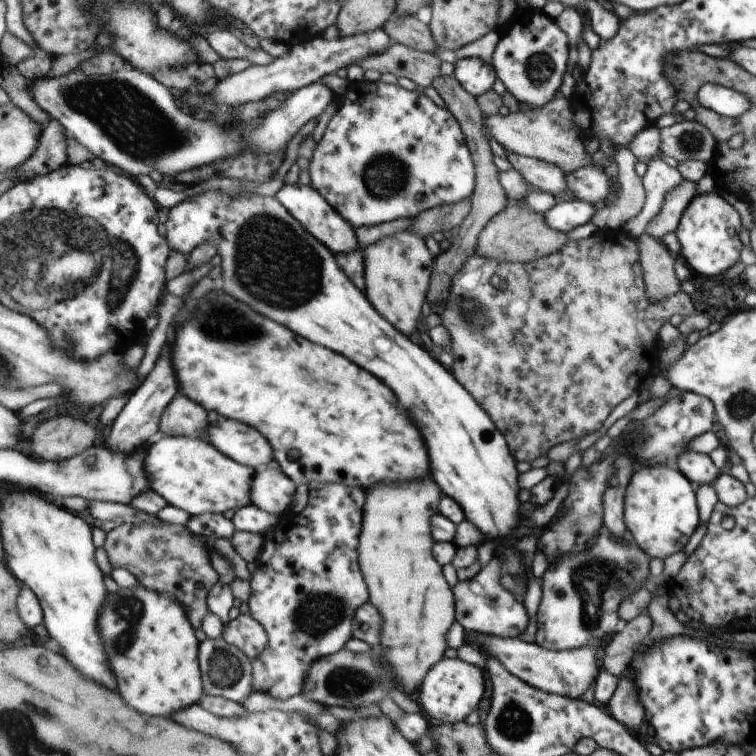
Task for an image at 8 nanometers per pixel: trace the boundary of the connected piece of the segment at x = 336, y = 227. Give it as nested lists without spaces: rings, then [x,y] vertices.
[[[284,182],[283,187],[280,188],[275,196],[283,206],[288,207],[293,216],[305,227],[305,230],[313,234],[333,254],[337,254],[337,252],[345,254],[345,252],[351,252],[351,250],[358,247],[352,225],[345,222],[345,219],[341,218],[341,215],[337,214],[337,211],[333,210],[333,207],[329,206],[329,203],[325,202],[324,198],[321,198],[321,194],[313,188],[312,184],[303,186],[303,184],[287,184]]]

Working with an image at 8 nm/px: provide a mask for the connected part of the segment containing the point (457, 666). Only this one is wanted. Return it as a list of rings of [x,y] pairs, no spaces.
[[[441,658],[425,674],[414,700],[419,705],[419,710],[427,719],[439,720],[443,724],[453,724],[465,720],[465,716],[475,708],[481,700],[483,692],[483,676],[475,665],[465,664],[459,658]]]

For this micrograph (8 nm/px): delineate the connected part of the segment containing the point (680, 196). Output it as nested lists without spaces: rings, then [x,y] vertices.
[[[681,178],[681,182],[663,196],[659,212],[655,214],[655,218],[651,218],[647,222],[645,232],[643,233],[659,240],[665,234],[673,233],[677,228],[679,218],[681,218],[685,206],[695,196],[696,188],[697,182],[689,182],[689,180]]]

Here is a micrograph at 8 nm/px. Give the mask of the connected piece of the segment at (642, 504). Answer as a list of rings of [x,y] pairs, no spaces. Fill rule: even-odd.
[[[663,466],[639,468],[634,470],[627,482],[623,496],[623,524],[630,533],[629,539],[649,556],[664,559],[688,544],[689,537],[697,526],[697,510],[695,510],[695,496],[689,486],[689,481],[675,467]]]

